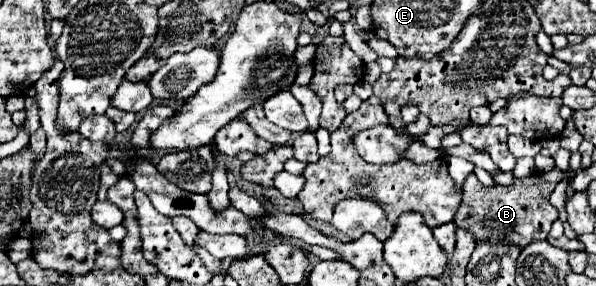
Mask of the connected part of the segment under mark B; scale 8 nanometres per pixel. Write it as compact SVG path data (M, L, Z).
M554 168L550 172L534 172L526 180L514 180L512 186L492 186L486 188L478 182L474 174L470 174L462 188L462 202L456 212L456 226L470 232L476 244L514 244L528 246L534 240L548 238L552 222L558 218L558 210L548 202L556 184L564 178L564 174Z

